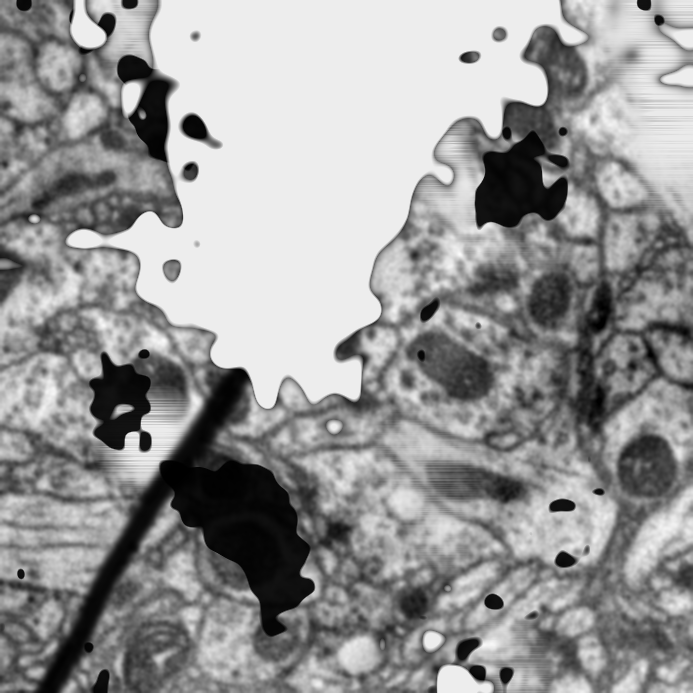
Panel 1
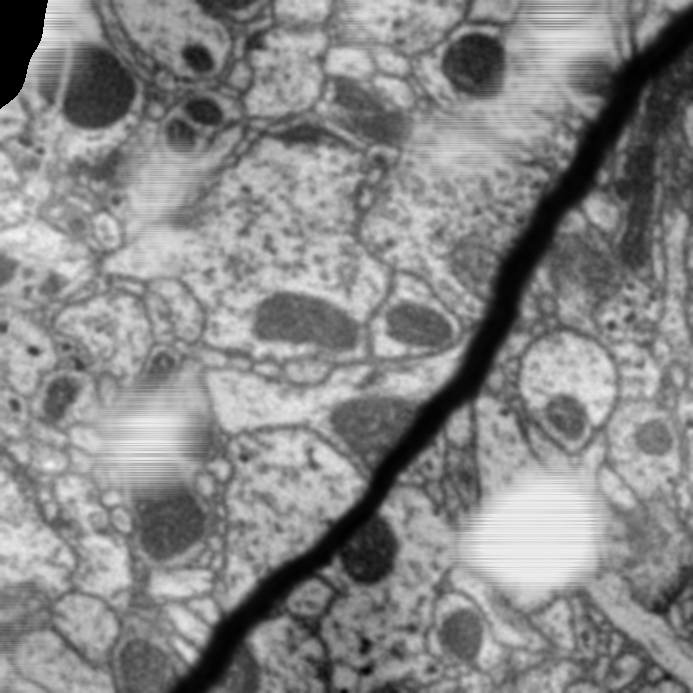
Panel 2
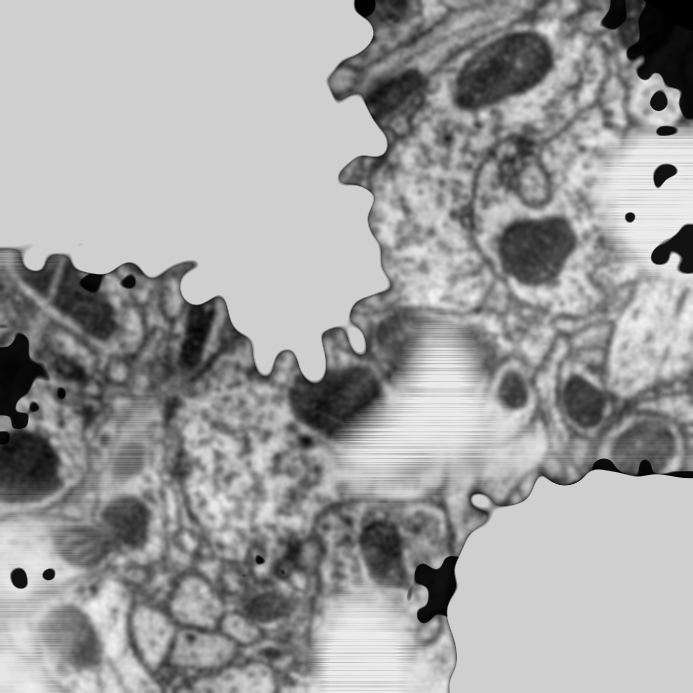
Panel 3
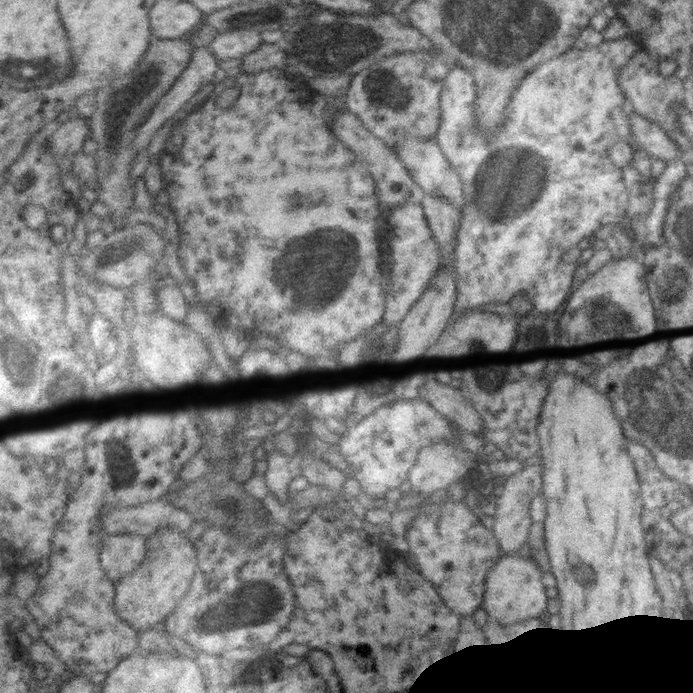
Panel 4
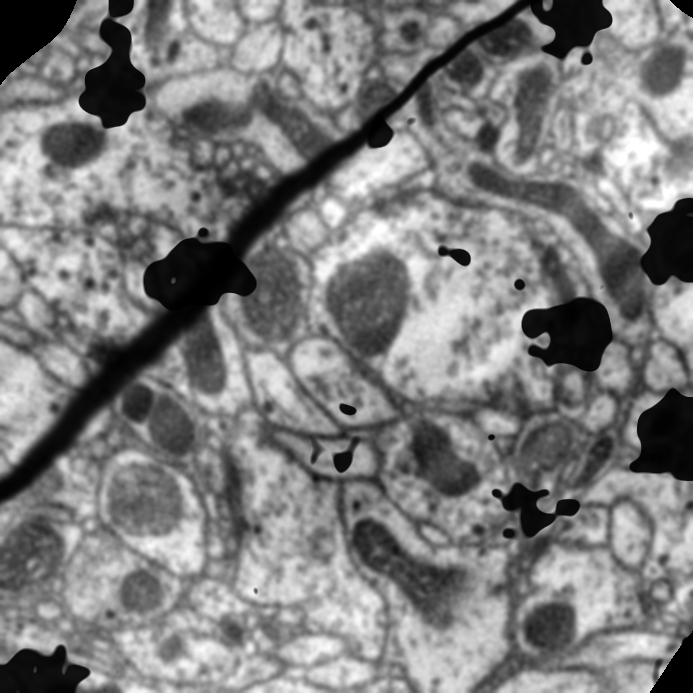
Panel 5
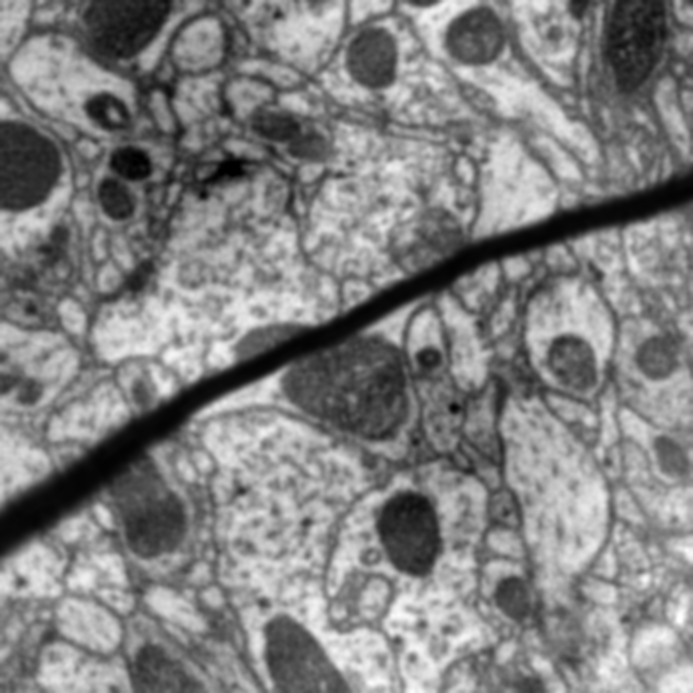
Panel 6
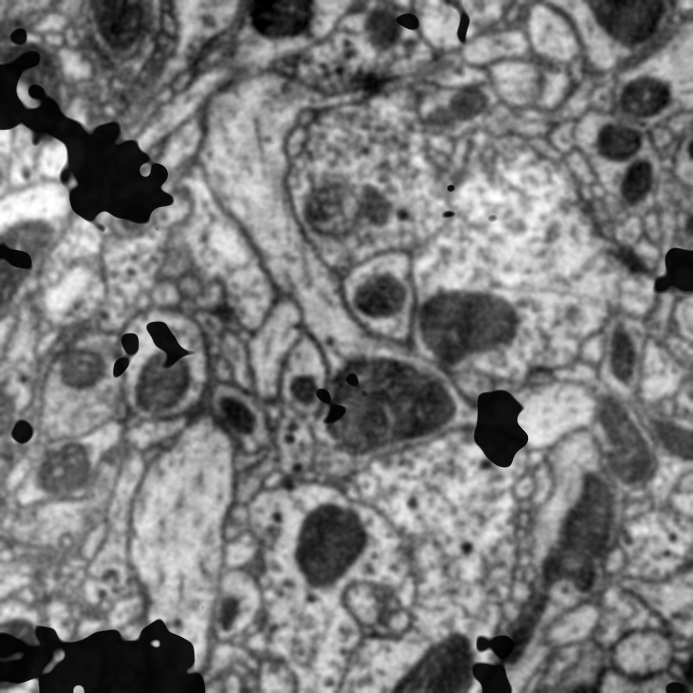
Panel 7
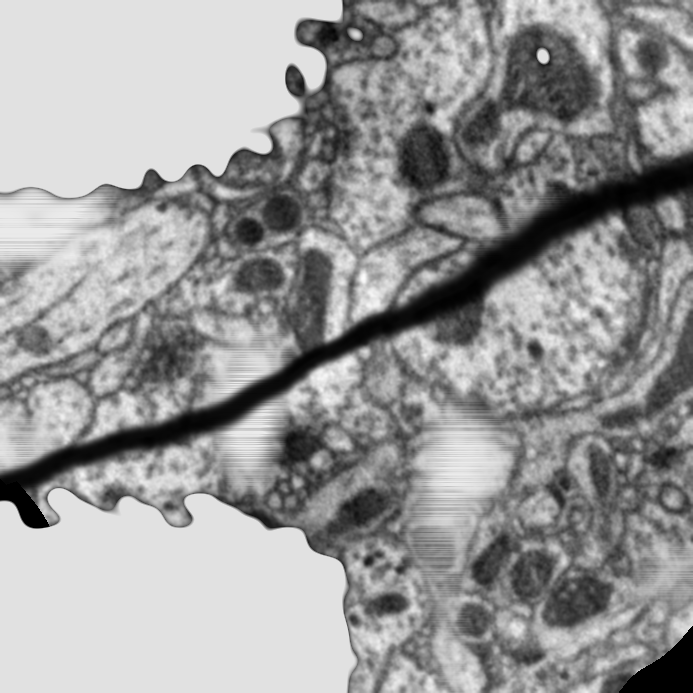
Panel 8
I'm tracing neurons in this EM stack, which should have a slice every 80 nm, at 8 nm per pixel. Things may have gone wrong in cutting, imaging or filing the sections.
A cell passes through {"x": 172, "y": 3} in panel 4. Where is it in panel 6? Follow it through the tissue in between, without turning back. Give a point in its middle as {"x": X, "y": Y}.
{"x": 203, "y": 43}

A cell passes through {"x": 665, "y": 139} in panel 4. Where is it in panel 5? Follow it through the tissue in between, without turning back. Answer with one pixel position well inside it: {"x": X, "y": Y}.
{"x": 305, "y": 650}

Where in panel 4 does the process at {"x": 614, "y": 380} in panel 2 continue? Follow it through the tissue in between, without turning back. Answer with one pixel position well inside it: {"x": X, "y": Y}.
{"x": 610, "y": 334}

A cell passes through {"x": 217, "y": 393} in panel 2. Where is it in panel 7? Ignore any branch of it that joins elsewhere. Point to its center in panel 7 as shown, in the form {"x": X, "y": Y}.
{"x": 378, "y": 398}

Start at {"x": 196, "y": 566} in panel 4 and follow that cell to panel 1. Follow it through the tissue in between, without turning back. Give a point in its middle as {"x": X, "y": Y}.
{"x": 8, "y": 62}

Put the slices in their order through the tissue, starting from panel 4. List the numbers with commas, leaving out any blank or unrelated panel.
4, 8, 5, 1, 3, 7, 6, 2

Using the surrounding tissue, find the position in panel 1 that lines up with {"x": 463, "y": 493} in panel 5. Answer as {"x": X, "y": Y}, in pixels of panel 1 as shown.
{"x": 501, "y": 391}

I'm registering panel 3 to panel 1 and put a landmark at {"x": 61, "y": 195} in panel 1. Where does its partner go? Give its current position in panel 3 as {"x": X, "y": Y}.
{"x": 396, "y": 100}

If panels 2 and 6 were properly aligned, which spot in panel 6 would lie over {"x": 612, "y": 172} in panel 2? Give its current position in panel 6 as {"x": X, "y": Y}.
{"x": 592, "y": 166}

